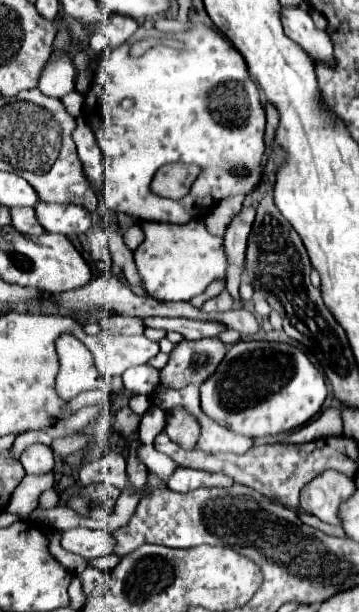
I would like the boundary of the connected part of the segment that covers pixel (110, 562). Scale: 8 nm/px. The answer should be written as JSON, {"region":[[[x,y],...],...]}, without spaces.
{"region":[[[109,554],[109,556],[103,556],[103,558],[95,558],[95,560],[91,560],[91,562],[89,562],[89,566],[93,566],[93,568],[97,568],[97,570],[107,572],[107,570],[115,568],[115,566],[117,566],[117,562],[119,562],[119,556],[117,556],[117,554]]]}

